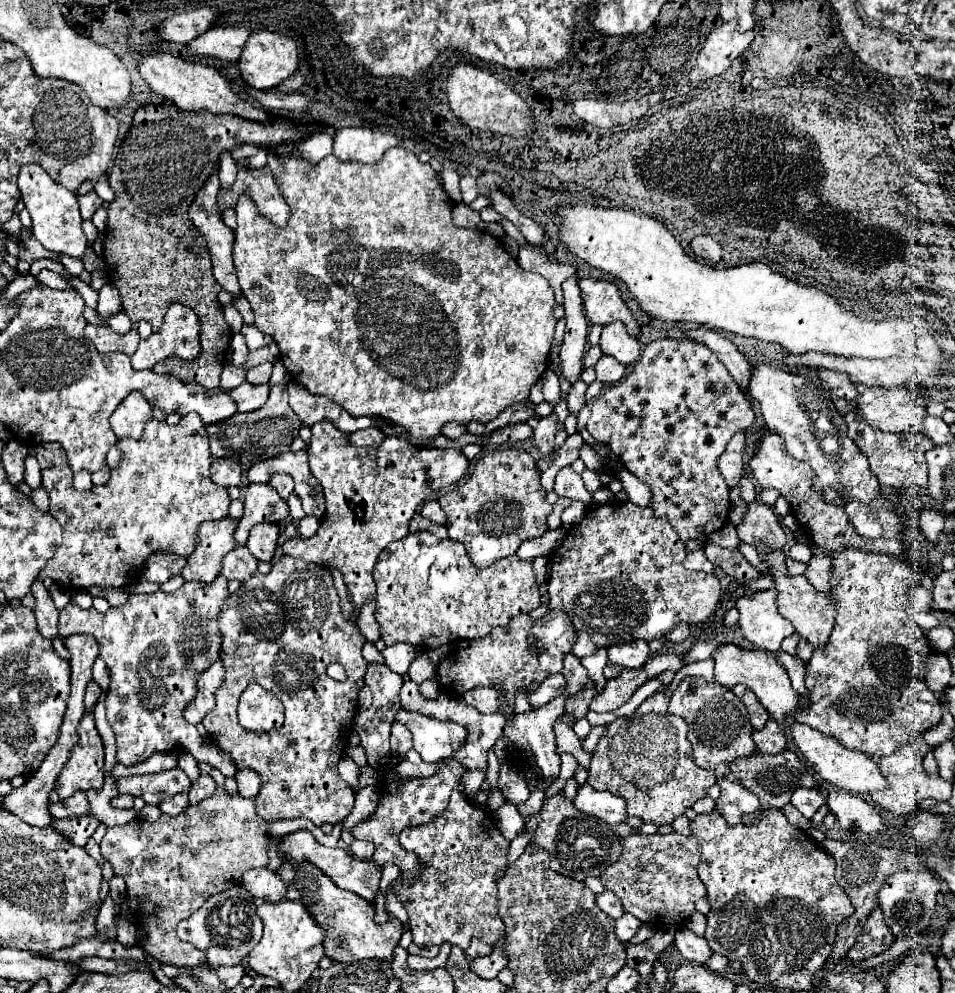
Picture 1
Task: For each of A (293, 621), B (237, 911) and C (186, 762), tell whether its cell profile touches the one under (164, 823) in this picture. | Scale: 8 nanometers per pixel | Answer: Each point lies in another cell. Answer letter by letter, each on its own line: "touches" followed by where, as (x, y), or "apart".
A: touches (258, 814)
B: touches (192, 913)
C: apart

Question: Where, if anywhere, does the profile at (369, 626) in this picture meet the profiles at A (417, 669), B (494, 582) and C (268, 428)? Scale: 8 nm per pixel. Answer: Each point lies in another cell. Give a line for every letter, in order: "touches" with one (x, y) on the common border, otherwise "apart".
A: apart
B: touches (376, 619)
C: apart

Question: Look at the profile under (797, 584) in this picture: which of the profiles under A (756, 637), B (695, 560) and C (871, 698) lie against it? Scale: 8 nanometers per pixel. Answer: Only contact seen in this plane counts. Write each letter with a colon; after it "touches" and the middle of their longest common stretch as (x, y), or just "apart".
A: touches (781, 614)
B: apart
C: touches (834, 621)

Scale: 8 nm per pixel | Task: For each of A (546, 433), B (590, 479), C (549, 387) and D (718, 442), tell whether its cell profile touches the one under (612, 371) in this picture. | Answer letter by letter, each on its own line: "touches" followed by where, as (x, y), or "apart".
A: apart
B: apart
C: apart
D: touches (620, 379)

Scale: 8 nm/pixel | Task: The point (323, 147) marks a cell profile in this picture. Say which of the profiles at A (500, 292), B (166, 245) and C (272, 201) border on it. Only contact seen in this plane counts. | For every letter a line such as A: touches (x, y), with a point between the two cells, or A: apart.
A: touches (309, 160)
B: touches (303, 138)
C: apart

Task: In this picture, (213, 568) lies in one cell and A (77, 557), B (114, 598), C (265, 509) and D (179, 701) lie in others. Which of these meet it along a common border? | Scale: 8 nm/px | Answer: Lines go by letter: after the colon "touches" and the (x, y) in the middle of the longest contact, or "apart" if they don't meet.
A: touches (197, 530)
B: apart
C: touches (233, 534)
D: touches (201, 582)

